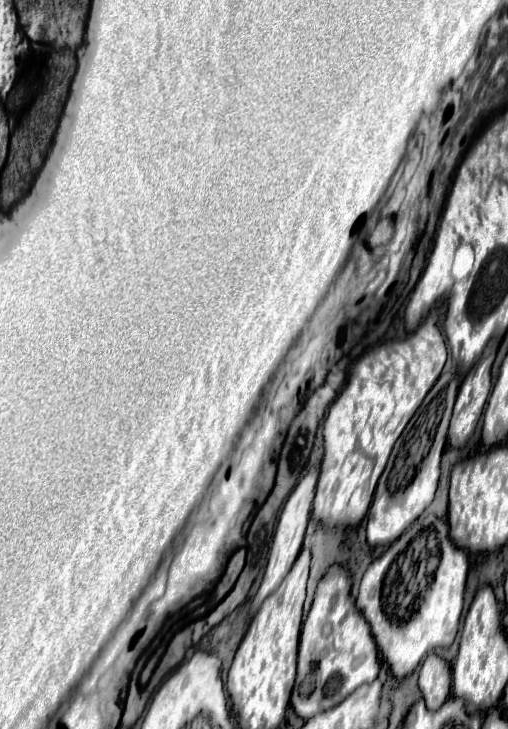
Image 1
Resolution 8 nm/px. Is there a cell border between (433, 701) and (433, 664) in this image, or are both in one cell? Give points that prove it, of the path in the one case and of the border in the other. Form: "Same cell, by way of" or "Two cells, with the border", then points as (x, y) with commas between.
Same cell, by way of (427, 694)

